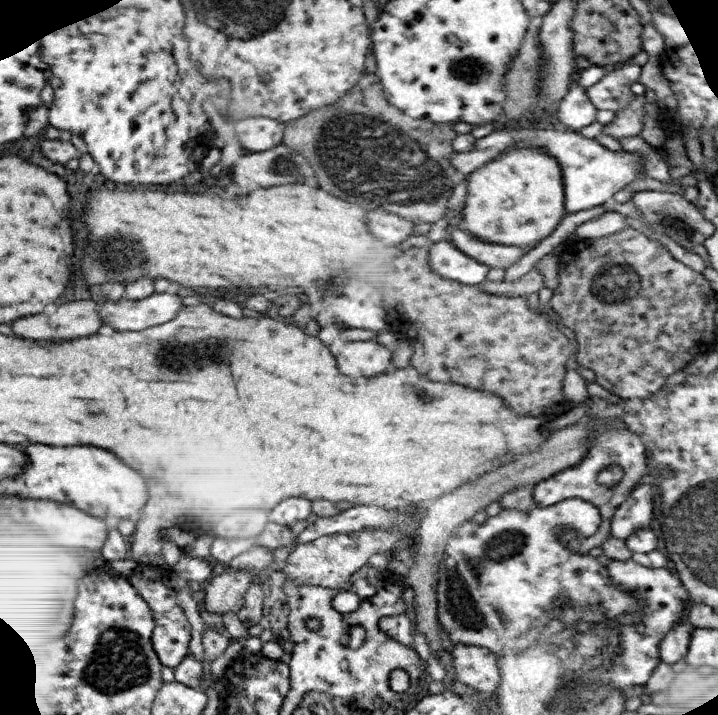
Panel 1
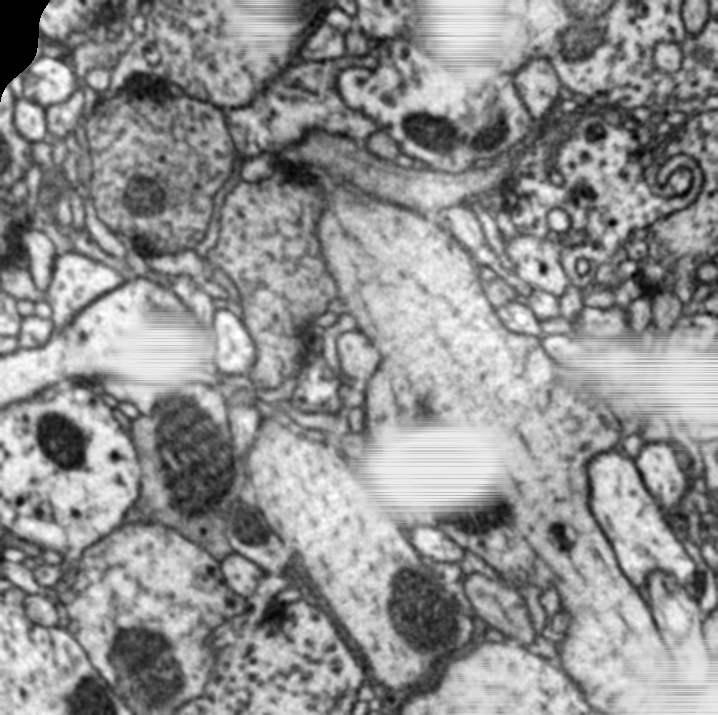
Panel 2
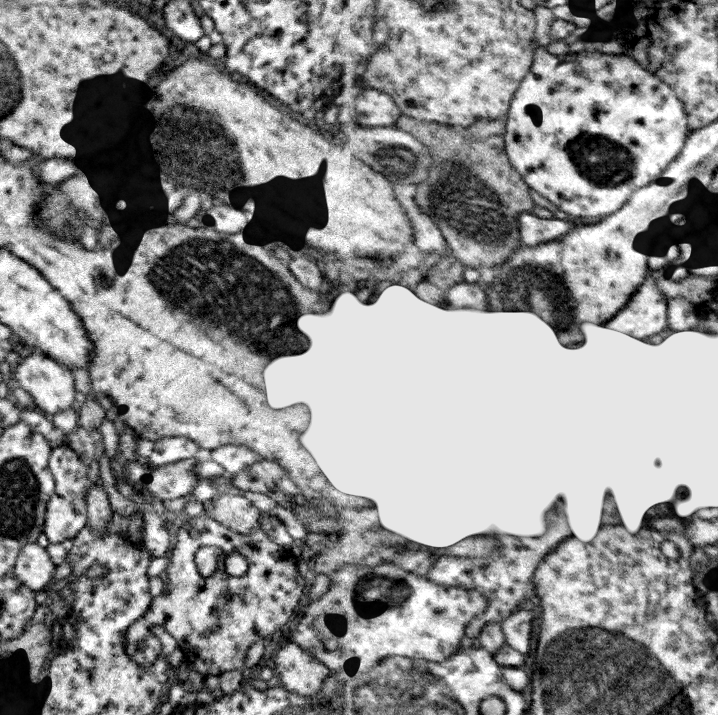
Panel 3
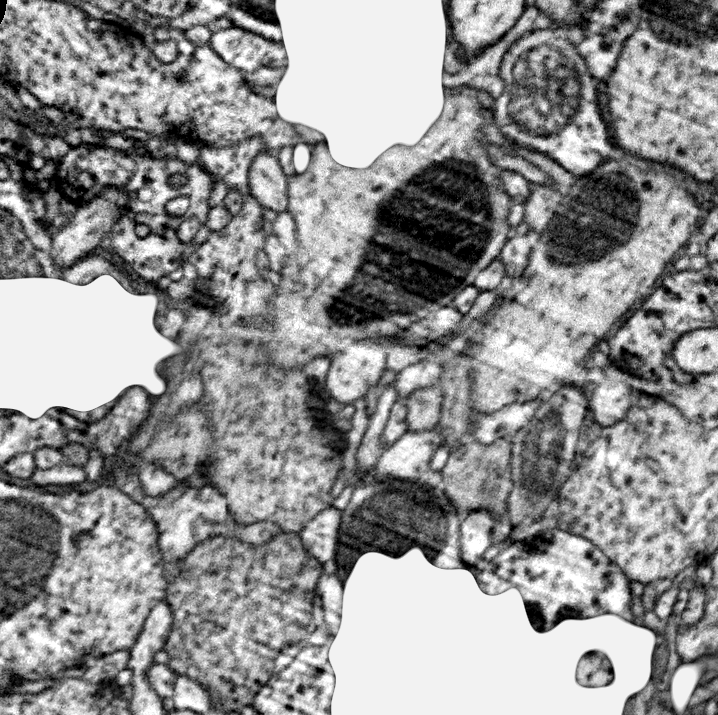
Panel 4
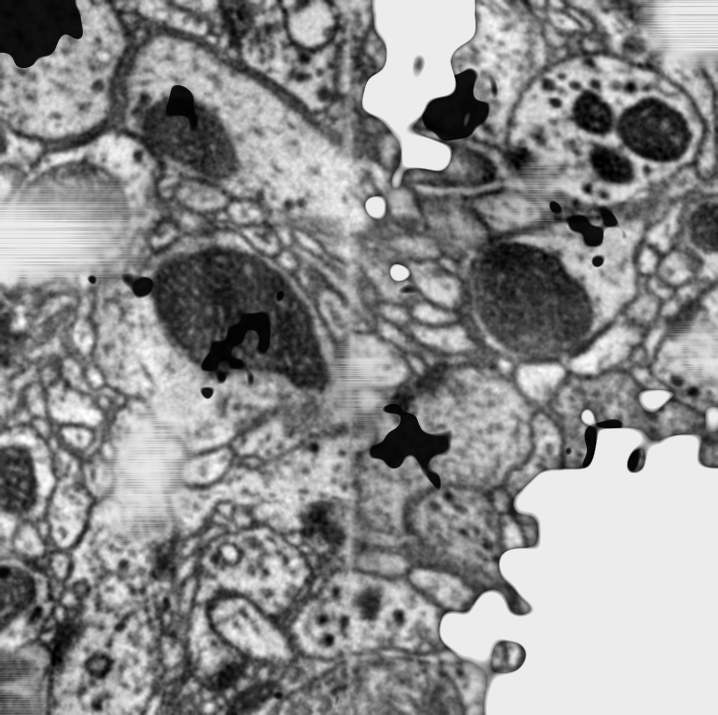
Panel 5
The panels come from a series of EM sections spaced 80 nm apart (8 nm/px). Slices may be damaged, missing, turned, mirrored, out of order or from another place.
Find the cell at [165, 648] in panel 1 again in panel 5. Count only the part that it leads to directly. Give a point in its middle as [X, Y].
[67, 512]

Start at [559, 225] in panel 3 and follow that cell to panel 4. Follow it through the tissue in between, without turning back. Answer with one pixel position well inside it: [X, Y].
[475, 540]

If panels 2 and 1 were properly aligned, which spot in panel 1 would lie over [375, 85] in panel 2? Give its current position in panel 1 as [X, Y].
[567, 535]

